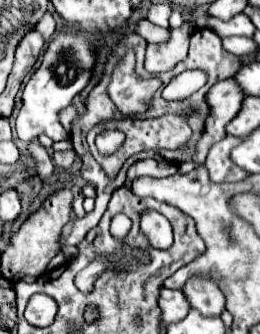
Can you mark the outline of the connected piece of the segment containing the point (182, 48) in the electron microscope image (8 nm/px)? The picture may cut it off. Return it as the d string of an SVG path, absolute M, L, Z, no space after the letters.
M182 24L180 28L170 28L170 38L160 44L148 44L144 68L150 74L160 74L176 66L188 54L188 40L194 32L192 24Z

